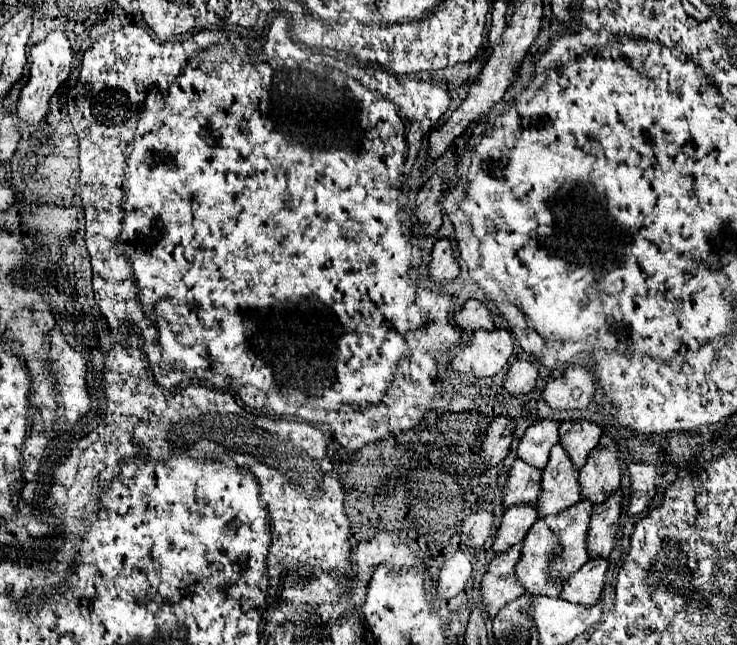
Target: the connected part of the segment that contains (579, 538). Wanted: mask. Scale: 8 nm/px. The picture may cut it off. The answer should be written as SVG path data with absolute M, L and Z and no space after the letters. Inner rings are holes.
M582 500L572 508L544 518L562 544L562 552L558 554L558 560L552 564L552 578L570 578L590 558L586 540L592 506L594 504L590 500Z

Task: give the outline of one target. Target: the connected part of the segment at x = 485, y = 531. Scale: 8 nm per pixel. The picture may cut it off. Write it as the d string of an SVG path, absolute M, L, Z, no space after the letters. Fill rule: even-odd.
M476 512L462 522L462 544L470 548L482 548L490 536L494 512Z

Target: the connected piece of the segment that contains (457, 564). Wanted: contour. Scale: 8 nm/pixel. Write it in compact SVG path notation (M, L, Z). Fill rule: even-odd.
M458 550L452 558L448 558L440 570L438 578L438 596L440 598L454 598L458 592L464 590L466 582L474 576L476 552L472 550Z

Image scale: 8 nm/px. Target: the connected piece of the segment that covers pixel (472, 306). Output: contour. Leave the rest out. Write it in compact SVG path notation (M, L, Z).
M470 298L460 312L454 316L456 324L460 330L470 332L470 330L492 330L494 328L494 318L492 312L486 308L484 302Z

